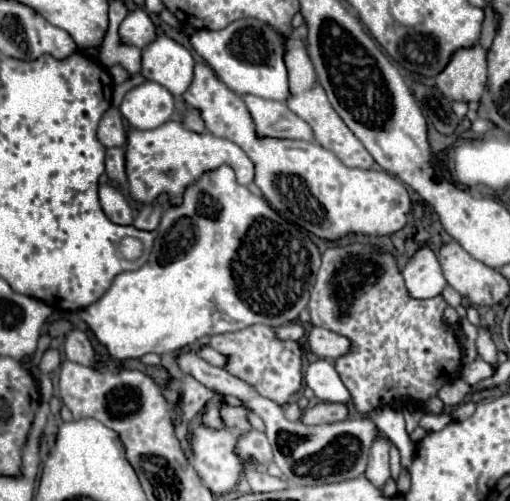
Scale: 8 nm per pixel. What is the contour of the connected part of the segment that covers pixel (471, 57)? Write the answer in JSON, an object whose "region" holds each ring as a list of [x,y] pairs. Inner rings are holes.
{"region":[[[480,45],[458,49],[448,67],[436,77],[436,87],[450,101],[480,101],[488,81],[486,51]]]}

